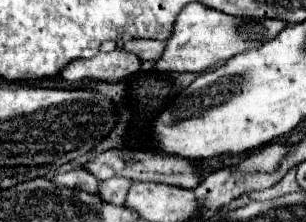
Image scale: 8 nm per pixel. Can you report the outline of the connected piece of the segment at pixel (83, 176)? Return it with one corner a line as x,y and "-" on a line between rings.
74,168
70,172
64,172
64,174
58,174
54,178
54,182
58,186
68,186
68,188
80,188
80,190
86,190
86,192
98,192
100,188
100,180
94,178
92,174
88,174
84,168

